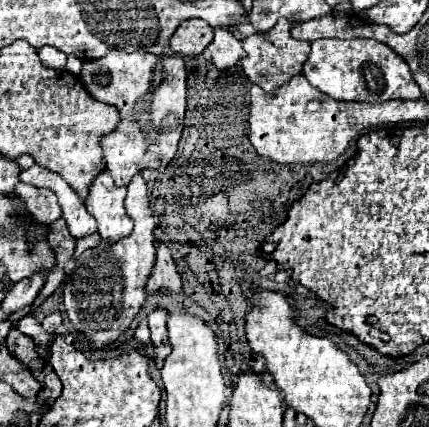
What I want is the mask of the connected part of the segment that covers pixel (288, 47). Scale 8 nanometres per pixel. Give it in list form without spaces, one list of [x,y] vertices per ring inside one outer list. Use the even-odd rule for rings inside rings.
[[[280,20],[280,24],[276,24],[276,28],[268,30],[268,32],[256,32],[256,34],[248,36],[242,42],[242,46],[248,54],[242,60],[244,74],[248,76],[248,80],[252,84],[258,84],[268,96],[272,96],[280,86],[288,84],[296,74],[302,74],[302,66],[310,54],[308,42],[294,40],[290,36],[290,22],[288,20]]]

